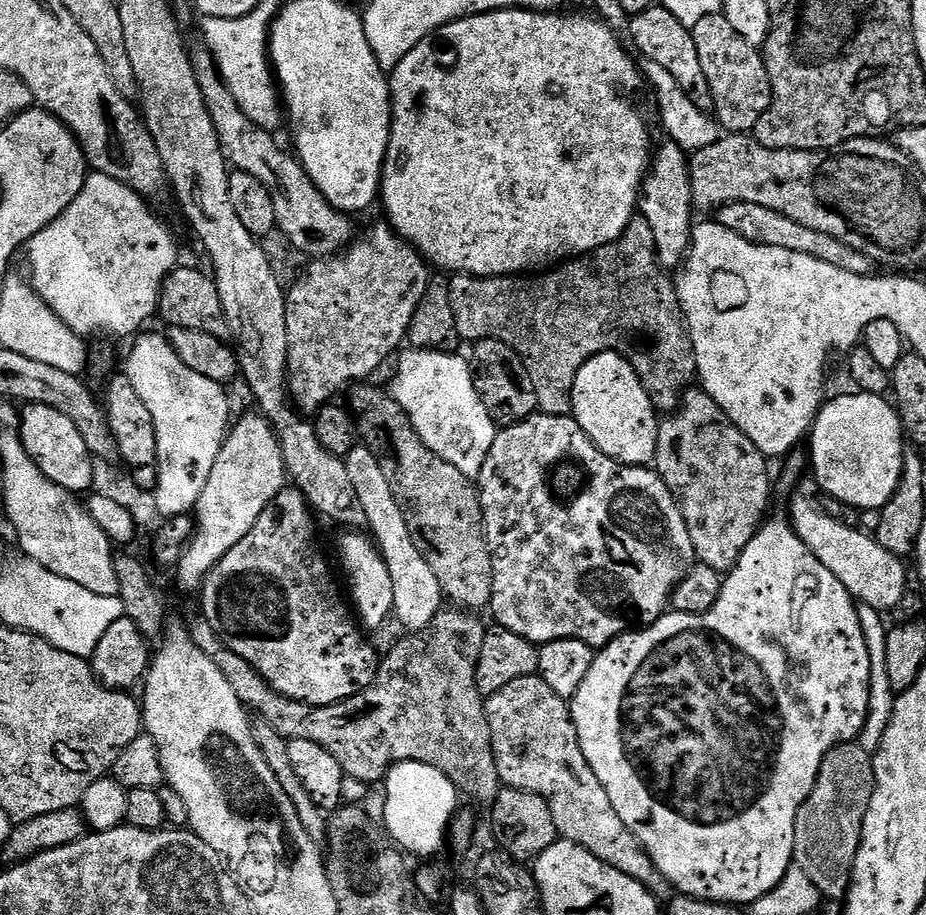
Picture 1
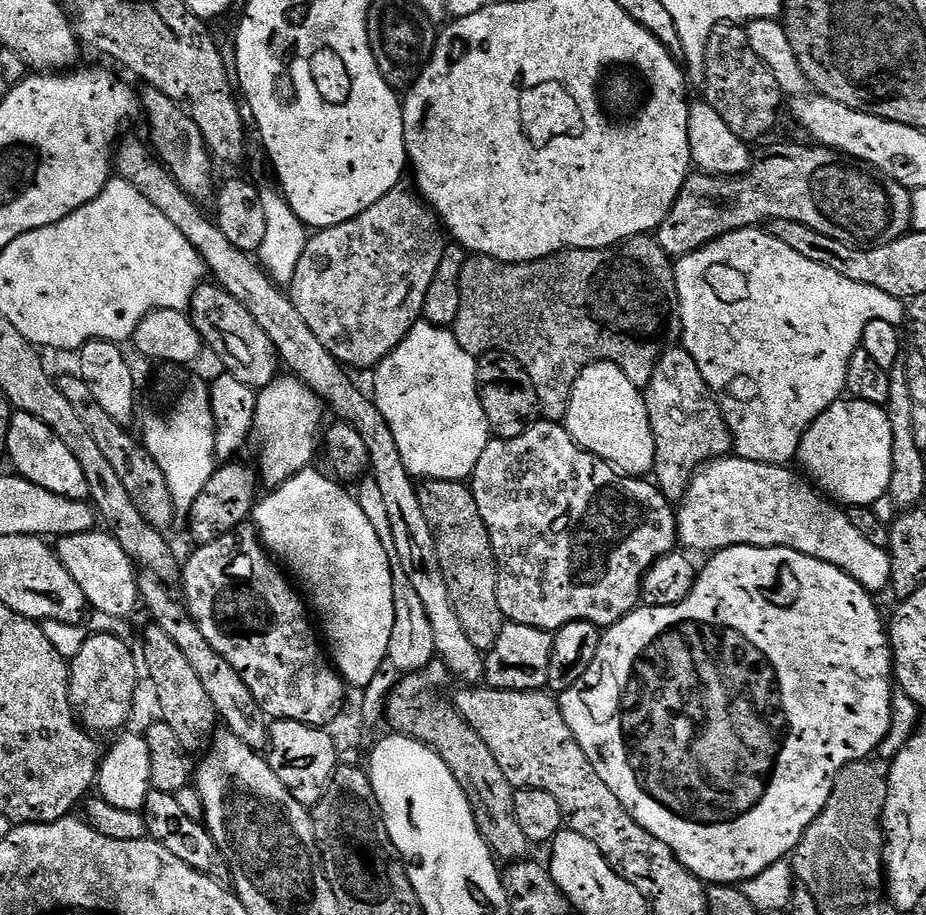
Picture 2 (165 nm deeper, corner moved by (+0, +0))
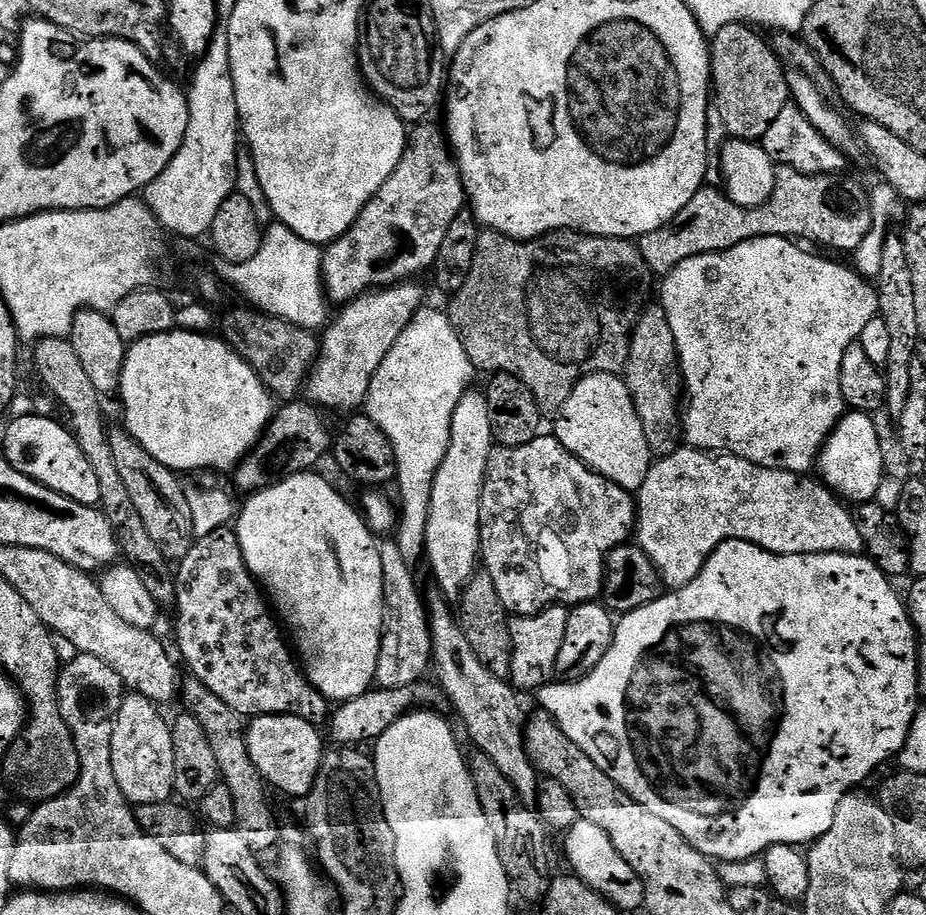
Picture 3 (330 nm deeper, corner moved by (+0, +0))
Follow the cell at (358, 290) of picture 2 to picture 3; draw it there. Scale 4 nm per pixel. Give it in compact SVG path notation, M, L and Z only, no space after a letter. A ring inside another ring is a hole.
M421 122L411 129L408 148L396 172L386 178L350 230L323 249L320 272L333 305L343 306L366 292L420 278L416 276L435 265L450 222L465 211L466 193L460 165L452 154L445 129L432 123Z

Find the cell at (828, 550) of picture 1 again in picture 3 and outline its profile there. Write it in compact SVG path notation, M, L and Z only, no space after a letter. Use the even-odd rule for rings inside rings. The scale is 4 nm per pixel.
M677 447L669 456L659 457L646 474L646 482L642 482L638 493L635 539L660 571L661 581L672 590L684 588L698 578L712 551L727 540L745 540L779 556L819 552L843 552L845 556L855 556L863 553L864 539L858 534L855 515L827 484L812 478L808 474L758 466L737 456Z

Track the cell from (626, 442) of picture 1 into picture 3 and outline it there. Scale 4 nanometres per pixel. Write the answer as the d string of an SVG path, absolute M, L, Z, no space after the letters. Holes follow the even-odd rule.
M595 372L593 376L582 377L570 398L566 398L560 407L555 420L554 435L570 454L577 456L599 476L628 492L639 493L642 482L646 482L646 474L652 469L654 454L646 442L646 430L642 430L627 383L619 375Z

